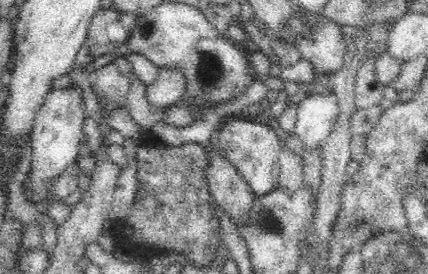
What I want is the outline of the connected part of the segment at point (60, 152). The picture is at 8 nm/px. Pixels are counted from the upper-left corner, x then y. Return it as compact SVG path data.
M54 89L37 114L32 132L30 133L32 155L29 161L30 170L22 186L25 188L29 206L46 213L48 207L56 201L54 190L59 183L59 177L68 167L76 162L79 145L83 142L83 119L85 119L84 99L82 89Z

